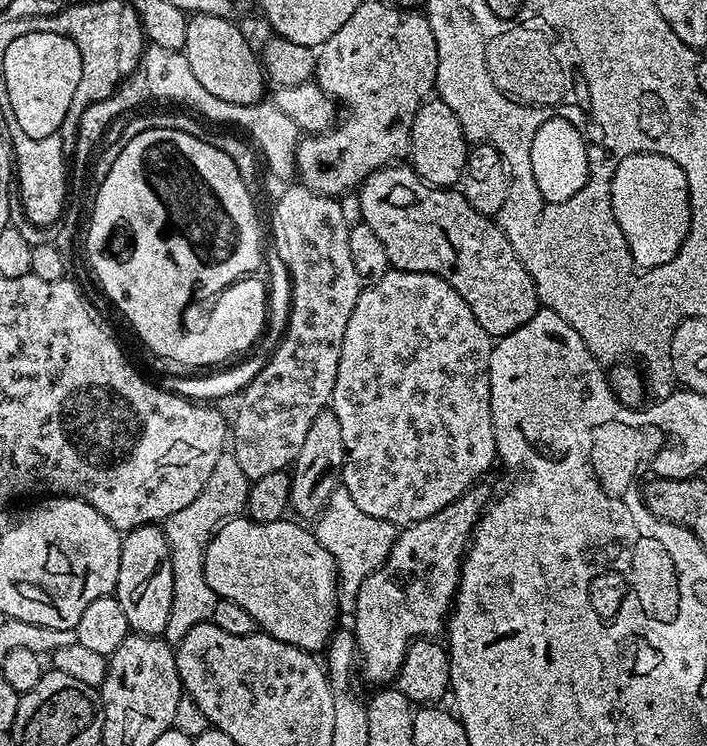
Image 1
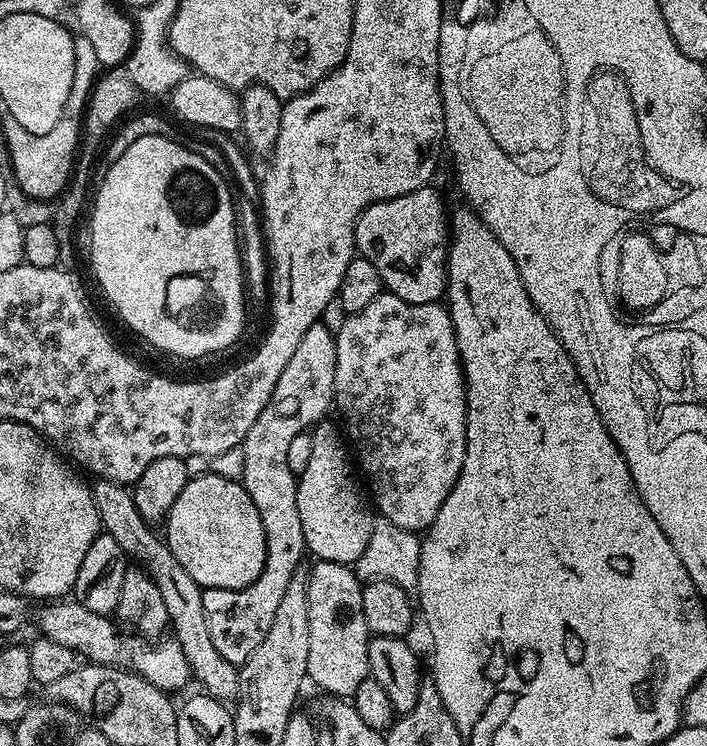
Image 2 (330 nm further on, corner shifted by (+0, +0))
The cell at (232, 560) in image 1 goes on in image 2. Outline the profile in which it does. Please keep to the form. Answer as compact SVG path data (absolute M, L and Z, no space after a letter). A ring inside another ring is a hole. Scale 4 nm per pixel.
M205 472L202 476L193 476L178 494L178 502L169 510L166 517L168 536L166 542L182 562L182 570L205 588L245 588L250 586L262 574L266 562L266 530L262 530L262 518L258 518L258 506L246 494L240 480L228 480L224 476L215 476Z

